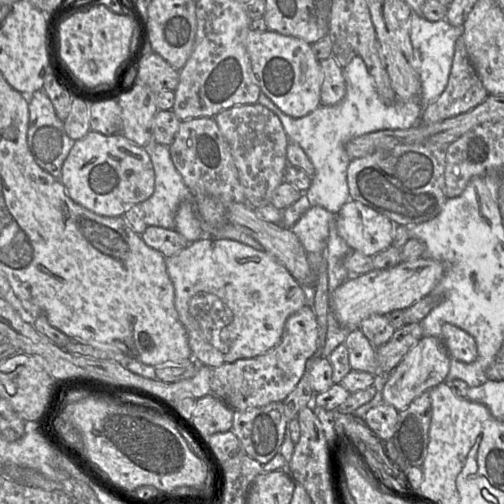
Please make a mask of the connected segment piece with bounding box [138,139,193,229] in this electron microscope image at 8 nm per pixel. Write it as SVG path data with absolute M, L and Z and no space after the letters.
M152 139L144 148L153 165L155 186L152 196L138 204L143 211L143 220L147 226L174 229L179 204L192 202L192 194L171 160L169 146Z

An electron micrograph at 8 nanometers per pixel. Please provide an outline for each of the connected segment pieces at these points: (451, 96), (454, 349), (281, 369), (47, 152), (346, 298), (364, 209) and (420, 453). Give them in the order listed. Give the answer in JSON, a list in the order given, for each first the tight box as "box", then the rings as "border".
[{"box":[420,36,488,124],"border":[[[461,36],[455,43],[447,86],[436,100],[424,108],[420,123],[432,124],[466,113],[481,104],[488,95],[469,60]]]},{"box":[441,323,477,364],"border":[[[450,323],[442,325],[441,338],[452,359],[470,364],[477,359],[477,345],[475,339]]]},{"box":[211,304,317,410],"border":[[[308,304],[287,319],[282,338],[274,348],[252,358],[238,359],[213,368],[211,394],[233,410],[247,410],[273,402],[283,402],[300,381],[307,360],[317,349],[317,341],[316,315]]]},{"box":[27,90,73,180],"border":[[[43,90],[33,94],[29,103],[27,143],[35,162],[60,180],[62,166],[73,144],[49,97]]]},{"box":[331,257,445,328],"border":[[[419,257],[412,261],[383,270],[372,270],[359,276],[351,276],[331,293],[331,309],[345,328],[358,328],[371,315],[386,315],[395,310],[405,310],[429,295],[445,273],[445,265],[435,259]]]},{"box":[334,199,395,256],"border":[[[349,199],[334,221],[338,235],[351,250],[374,256],[392,245],[395,223],[361,202]]]},{"box":[391,391,432,467],"border":[[[429,391],[415,398],[410,405],[398,412],[395,432],[391,440],[408,467],[421,467],[428,447],[428,432],[432,416]]]}]

